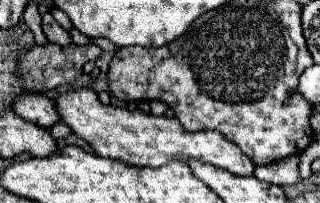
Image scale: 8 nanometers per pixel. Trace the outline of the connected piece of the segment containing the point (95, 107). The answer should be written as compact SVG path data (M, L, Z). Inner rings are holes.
M90 87L72 89L68 93L62 93L54 99L56 113L60 117L60 123L66 123L74 135L82 137L98 155L126 161L128 165L148 165L158 167L166 165L170 161L186 161L188 157L194 157L198 161L212 163L216 167L228 169L234 175L252 175L254 163L250 157L246 157L238 145L228 141L218 131L198 131L188 133L182 129L182 125L176 121L176 117L156 117L152 113L144 113L140 109L128 111L126 107L106 107L100 103L98 93Z

